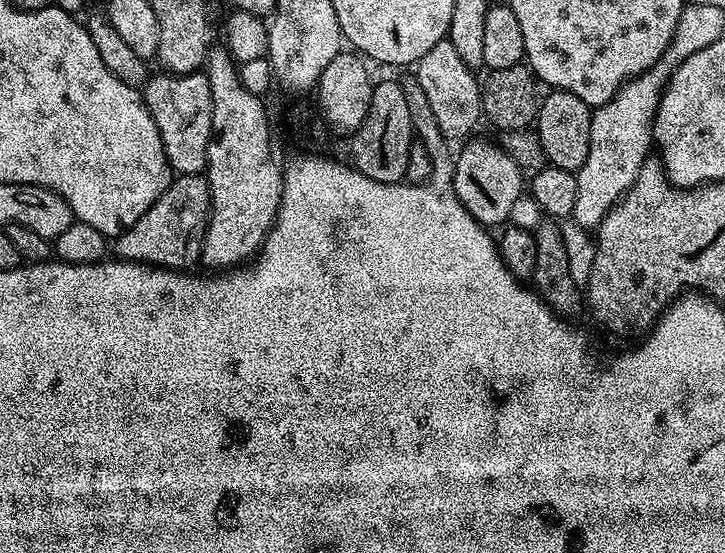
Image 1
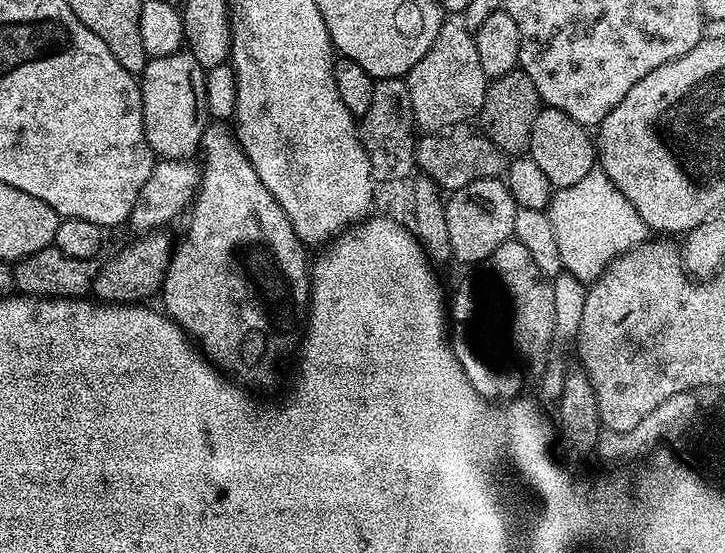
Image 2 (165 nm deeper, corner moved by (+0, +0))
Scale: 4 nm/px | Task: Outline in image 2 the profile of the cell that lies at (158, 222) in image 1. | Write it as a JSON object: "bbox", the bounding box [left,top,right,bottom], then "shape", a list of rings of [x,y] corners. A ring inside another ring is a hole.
{"bbox":[90,230,174,303],"shape":[[[164,230],[141,233],[104,266],[102,264],[90,289],[93,297],[101,303],[137,303],[154,293],[157,295],[174,253],[174,242],[166,233]]]}

